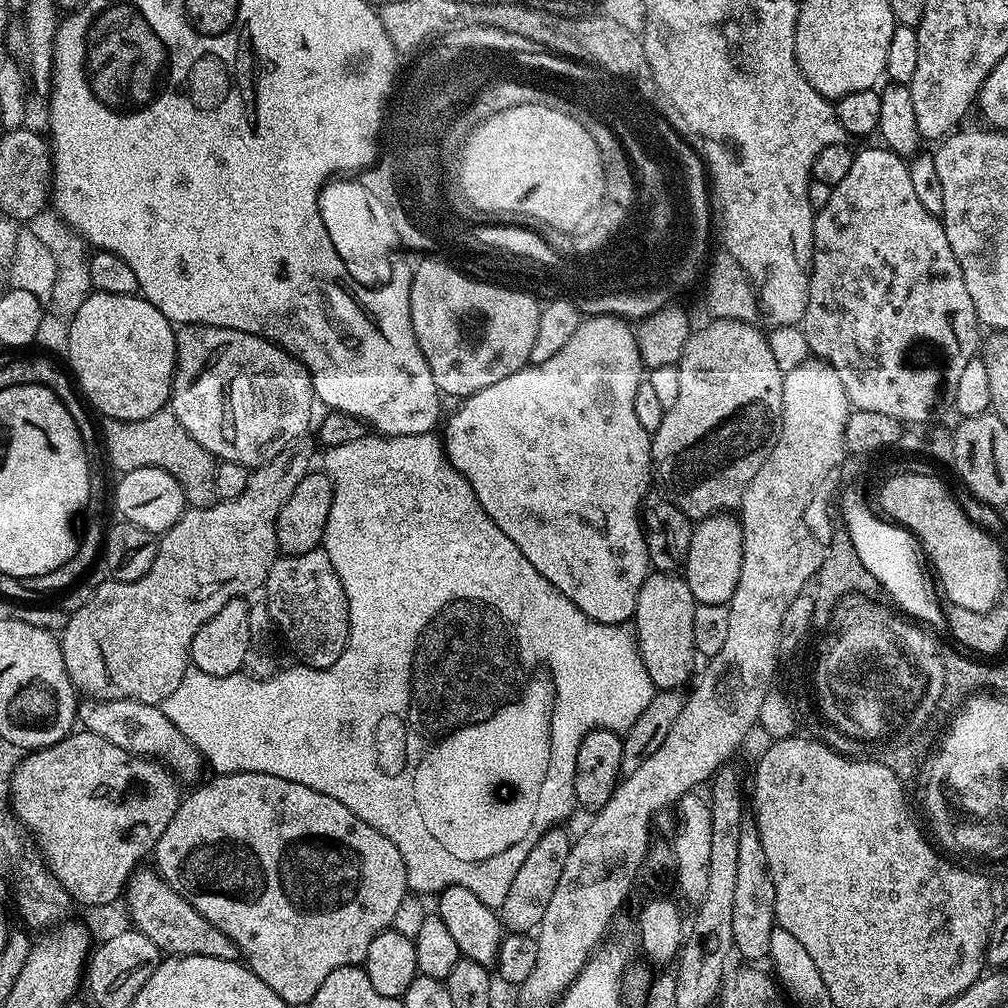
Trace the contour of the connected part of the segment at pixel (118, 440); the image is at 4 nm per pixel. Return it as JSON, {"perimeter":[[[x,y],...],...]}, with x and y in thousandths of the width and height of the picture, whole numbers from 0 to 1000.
{"perimeter":[[[160,407],[149,411],[149,415],[136,417],[104,416],[101,421],[101,444],[105,449],[108,461],[122,470],[129,466],[156,464],[165,466],[181,482],[184,497],[191,504],[206,504],[215,499],[214,490],[214,453],[209,452],[192,435],[188,435],[188,427],[177,419],[170,407]]]}

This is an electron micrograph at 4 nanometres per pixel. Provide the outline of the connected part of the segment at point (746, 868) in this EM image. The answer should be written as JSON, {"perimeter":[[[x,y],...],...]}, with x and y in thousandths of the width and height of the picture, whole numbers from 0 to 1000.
{"perimeter":[[[739,815],[732,827],[732,864],[728,878],[726,936],[729,943],[735,944],[742,951],[739,953],[757,953],[764,942],[764,927],[769,920],[771,915],[768,903],[768,875],[762,866],[762,852],[756,847],[756,837],[749,816]]]}

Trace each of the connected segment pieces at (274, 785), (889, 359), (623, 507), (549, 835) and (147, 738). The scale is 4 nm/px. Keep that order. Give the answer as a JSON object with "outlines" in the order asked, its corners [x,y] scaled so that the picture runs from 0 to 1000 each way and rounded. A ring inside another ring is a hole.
{"outlines":[[[[224,766],[214,768],[199,780],[195,786],[190,786],[182,791],[173,808],[169,812],[169,819],[165,819],[165,827],[155,836],[153,846],[154,864],[164,873],[173,884],[196,907],[200,907],[216,923],[220,923],[234,937],[235,941],[240,945],[241,951],[250,963],[268,978],[268,982],[275,984],[287,998],[305,998],[315,986],[319,974],[331,962],[339,958],[360,957],[363,950],[363,942],[367,942],[367,935],[377,925],[388,922],[401,897],[401,888],[406,888],[405,868],[403,867],[403,855],[399,855],[399,847],[395,847],[395,839],[387,835],[387,831],[380,829],[371,819],[359,815],[335,792],[327,792],[323,788],[315,788],[308,780],[300,780],[296,776],[288,776],[284,772],[272,772],[272,768],[256,768],[255,766]]],[[[857,147],[850,150],[843,161],[843,169],[835,181],[825,184],[823,200],[809,211],[806,220],[806,260],[802,272],[802,299],[796,318],[796,328],[802,340],[803,350],[824,363],[835,377],[841,392],[841,400],[846,406],[881,411],[883,415],[896,418],[898,422],[913,421],[924,413],[932,411],[936,405],[943,406],[948,399],[948,388],[954,366],[958,359],[966,356],[974,337],[974,322],[966,308],[962,288],[958,288],[958,276],[954,276],[954,264],[938,240],[936,221],[915,205],[903,181],[903,169],[898,158],[884,151],[882,147]]],[[[584,313],[576,316],[573,327],[569,327],[565,339],[550,351],[550,355],[537,361],[525,360],[514,366],[506,375],[498,375],[498,379],[490,379],[490,383],[482,383],[482,387],[474,387],[468,393],[459,394],[456,401],[448,409],[448,414],[439,422],[438,443],[444,459],[457,468],[466,478],[478,506],[490,516],[494,526],[522,550],[522,555],[542,577],[546,577],[558,589],[569,597],[569,601],[591,618],[622,620],[630,612],[633,585],[637,585],[637,577],[645,570],[643,543],[637,527],[637,501],[640,492],[644,491],[643,479],[648,479],[647,467],[647,435],[641,426],[633,423],[633,415],[629,415],[629,391],[633,391],[633,383],[637,379],[637,362],[635,348],[631,345],[631,334],[628,326],[618,316],[605,313]]],[[[549,819],[540,825],[530,843],[522,847],[518,863],[510,867],[510,876],[506,879],[506,887],[502,887],[502,895],[498,902],[498,917],[504,925],[527,926],[538,915],[542,899],[546,899],[550,879],[554,879],[554,871],[558,871],[558,862],[562,860],[562,851],[567,842],[567,833],[558,822],[560,821]]],[[[87,692],[78,699],[77,714],[82,725],[92,726],[115,740],[126,742],[129,746],[148,752],[161,752],[172,767],[180,771],[190,770],[200,762],[200,751],[192,739],[163,710],[162,701],[142,698],[136,694],[100,694]]]]}

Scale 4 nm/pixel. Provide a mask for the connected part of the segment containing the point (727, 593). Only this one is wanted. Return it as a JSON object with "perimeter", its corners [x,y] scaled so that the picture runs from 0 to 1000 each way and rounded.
{"perimeter":[[[729,511],[702,512],[688,523],[677,570],[685,581],[685,589],[688,589],[691,600],[721,600],[734,576],[737,549],[736,526]]]}

